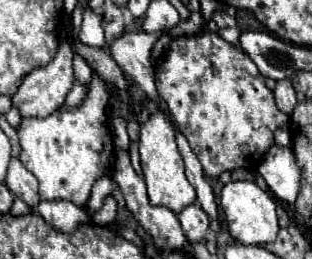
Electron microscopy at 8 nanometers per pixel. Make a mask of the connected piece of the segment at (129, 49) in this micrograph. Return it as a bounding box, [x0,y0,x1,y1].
[109,31,159,99]

